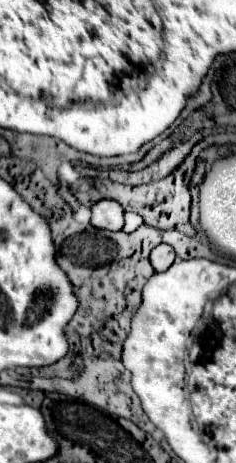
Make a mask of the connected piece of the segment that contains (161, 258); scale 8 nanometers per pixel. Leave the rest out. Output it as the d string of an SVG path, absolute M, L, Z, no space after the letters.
M159 244L157 248L151 250L151 266L155 272L165 272L175 260L175 252L169 244Z

